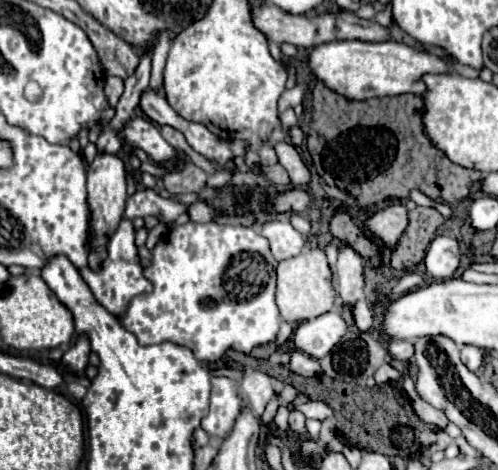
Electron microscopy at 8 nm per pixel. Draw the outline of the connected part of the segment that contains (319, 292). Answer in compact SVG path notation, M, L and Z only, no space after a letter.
M312 248L300 252L298 256L282 260L278 264L278 290L276 290L276 304L280 308L282 318L286 322L302 322L332 310L336 300L332 276L334 274L326 262L326 254L320 248Z

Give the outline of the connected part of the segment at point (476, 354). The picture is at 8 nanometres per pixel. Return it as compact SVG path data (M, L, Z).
M462 346L462 360L466 364L466 368L470 368L472 372L476 372L482 364L482 352L476 346Z

